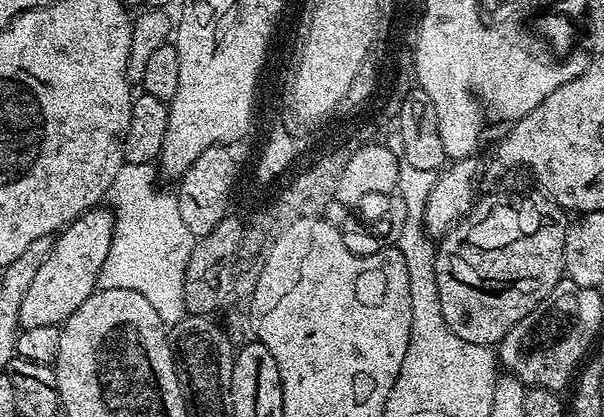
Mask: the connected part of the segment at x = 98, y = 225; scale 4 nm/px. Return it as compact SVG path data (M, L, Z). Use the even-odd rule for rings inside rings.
M105 205L85 211L79 218L65 224L60 234L53 239L53 248L47 261L43 261L39 274L31 280L31 289L27 289L27 295L23 297L23 305L19 308L22 328L58 326L98 290L103 261L107 259L112 236L113 212Z

